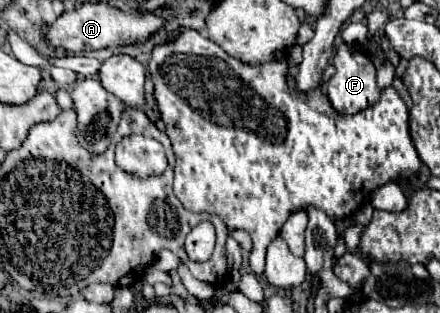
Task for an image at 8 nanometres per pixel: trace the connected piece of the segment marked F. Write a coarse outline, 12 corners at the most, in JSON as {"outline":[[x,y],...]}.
{"outline":[[339,44],[327,96],[339,114],[379,100],[375,66]]}

